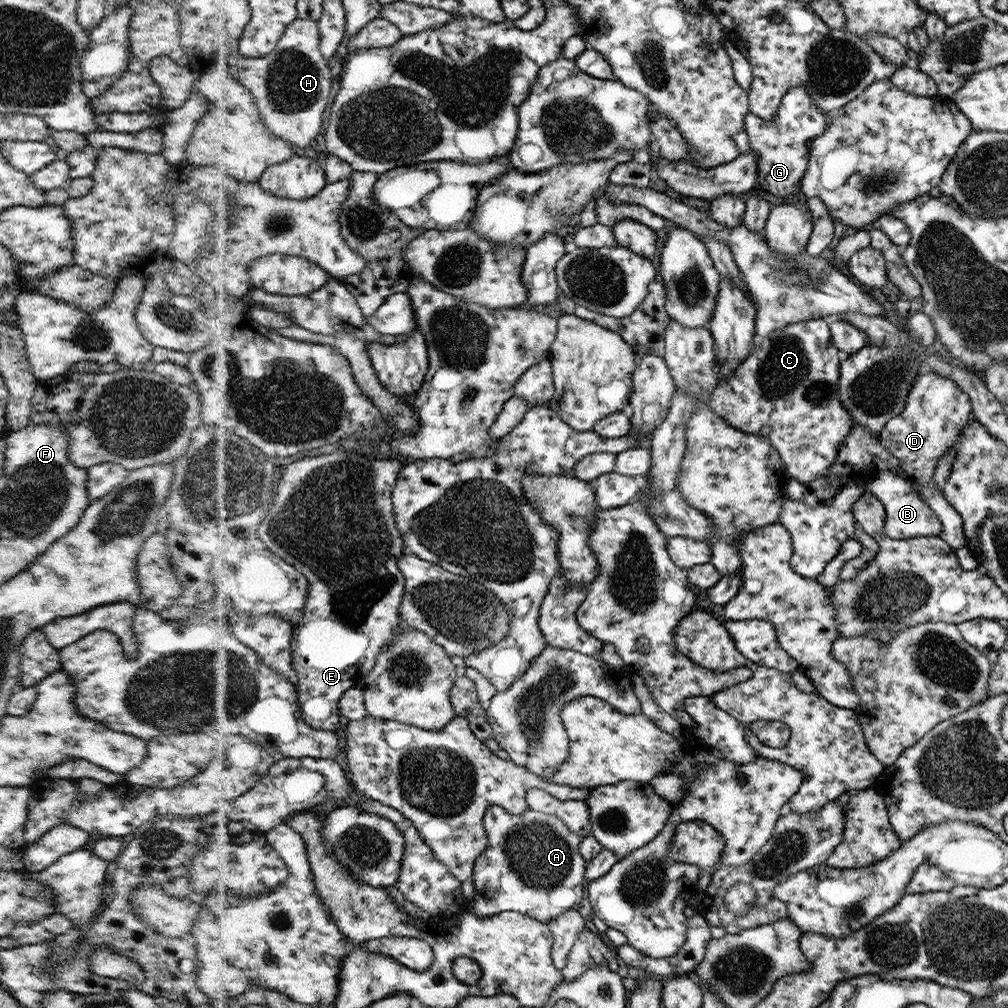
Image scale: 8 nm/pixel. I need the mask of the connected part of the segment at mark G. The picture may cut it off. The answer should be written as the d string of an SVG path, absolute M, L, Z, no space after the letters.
M804 86L790 88L779 105L779 114L772 121L764 121L749 113L744 118L750 139L750 151L758 155L758 184L754 188L767 190L779 200L791 200L801 195L803 176L811 162L811 144L828 127L827 115L812 105Z

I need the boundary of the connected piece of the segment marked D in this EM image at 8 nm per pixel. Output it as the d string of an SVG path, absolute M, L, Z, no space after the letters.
M926 370L924 374L916 376L916 382L912 383L912 390L908 393L907 406L904 407L902 414L890 419L882 428L878 437L879 444L886 449L892 456L898 458L900 468L898 475L904 477L911 483L912 488L919 493L919 496L928 503L928 506L935 512L936 516L942 522L942 530L939 537L947 541L949 545L955 550L967 545L966 534L963 532L963 520L958 511L946 500L943 491L938 490L936 483L934 483L934 476L936 465L944 454L948 453L950 449L958 452L957 444L959 444L959 435L963 432L964 427L970 423L970 419L975 418L975 412L972 408L971 397L959 388L954 381L947 377L940 377L931 370Z

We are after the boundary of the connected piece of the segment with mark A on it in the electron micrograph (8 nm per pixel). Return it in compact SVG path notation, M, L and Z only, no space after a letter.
M496 806L486 812L483 826L488 838L488 847L475 864L477 894L472 898L471 914L490 917L505 911L513 911L548 924L564 915L566 910L571 911L571 908L584 898L586 859L580 852L582 839L578 833L568 829L561 818L537 812L529 807L521 816L515 816Z

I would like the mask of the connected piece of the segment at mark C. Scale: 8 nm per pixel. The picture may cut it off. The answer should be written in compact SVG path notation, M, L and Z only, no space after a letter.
M827 319L807 320L789 325L759 340L755 350L729 376L721 378L716 390L712 391L708 406L728 420L732 427L745 434L756 434L771 440L786 465L788 477L802 484L811 483L828 474L828 468L836 462L841 443L853 432L854 418L838 398L839 348L833 341L830 321Z

